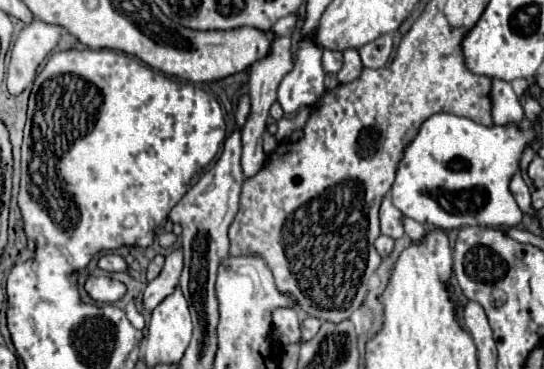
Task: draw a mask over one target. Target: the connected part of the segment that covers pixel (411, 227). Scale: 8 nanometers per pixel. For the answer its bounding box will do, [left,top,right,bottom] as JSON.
[405,217,425,241]

